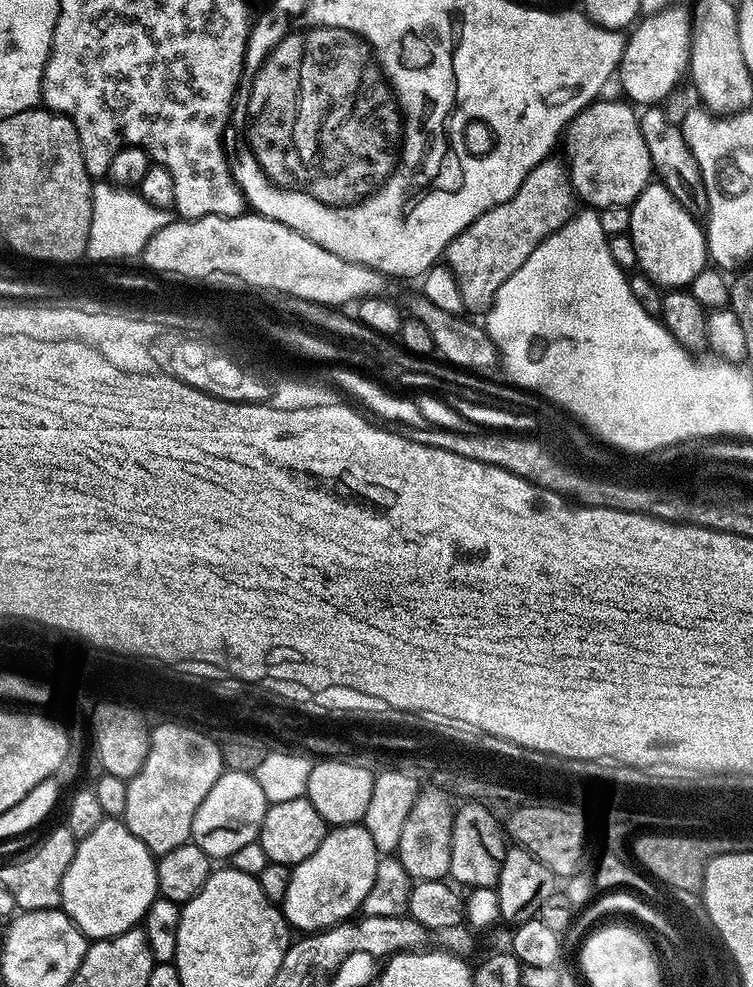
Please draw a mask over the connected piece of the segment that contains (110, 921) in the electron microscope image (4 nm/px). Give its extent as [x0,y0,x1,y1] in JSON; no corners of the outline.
[60,818,157,940]

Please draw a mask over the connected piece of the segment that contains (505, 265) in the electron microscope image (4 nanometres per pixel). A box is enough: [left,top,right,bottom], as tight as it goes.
[447,158,574,313]

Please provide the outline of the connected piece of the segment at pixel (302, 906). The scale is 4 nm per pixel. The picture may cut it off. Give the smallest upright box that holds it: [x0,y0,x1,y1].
[282,823,381,934]

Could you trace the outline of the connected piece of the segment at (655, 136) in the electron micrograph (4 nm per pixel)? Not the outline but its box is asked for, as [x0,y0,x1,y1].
[639,106,708,213]

